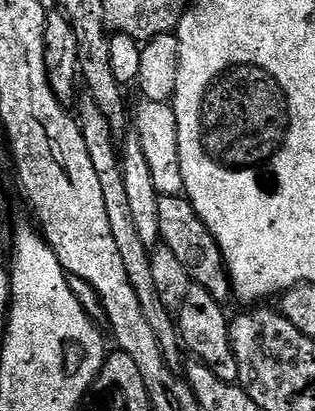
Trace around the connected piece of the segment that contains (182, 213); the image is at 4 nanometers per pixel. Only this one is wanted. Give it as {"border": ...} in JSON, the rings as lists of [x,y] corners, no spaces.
{"border":[[[159,195],[160,201],[160,243],[161,246],[172,249],[172,253],[188,269],[188,277],[191,284],[196,287],[208,289],[216,301],[226,305],[231,302],[232,288],[230,275],[226,272],[226,262],[220,253],[220,245],[216,245],[216,237],[200,221],[200,213],[190,203],[190,200],[182,195]]]}

